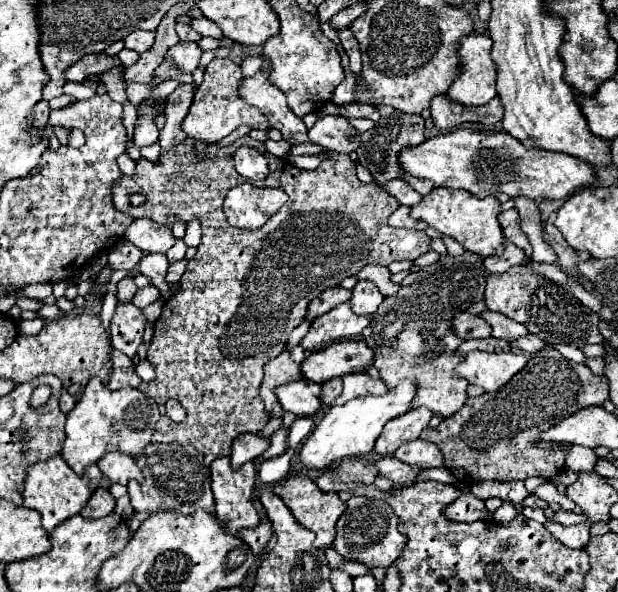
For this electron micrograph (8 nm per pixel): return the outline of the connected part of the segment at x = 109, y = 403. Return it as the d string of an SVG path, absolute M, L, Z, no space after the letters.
M92 377L76 407L66 415L66 439L60 455L78 475L84 473L86 465L96 463L108 451L120 451L136 457L150 443L158 419L158 405L152 397L134 387L112 391L98 377Z

